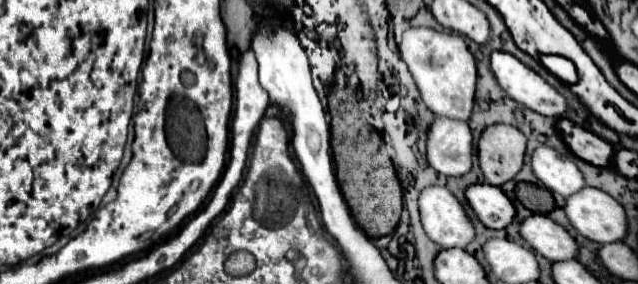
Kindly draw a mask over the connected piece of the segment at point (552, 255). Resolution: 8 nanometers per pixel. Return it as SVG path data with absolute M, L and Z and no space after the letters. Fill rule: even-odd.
M532 214L520 226L520 236L550 262L564 262L578 258L576 240L548 216Z

